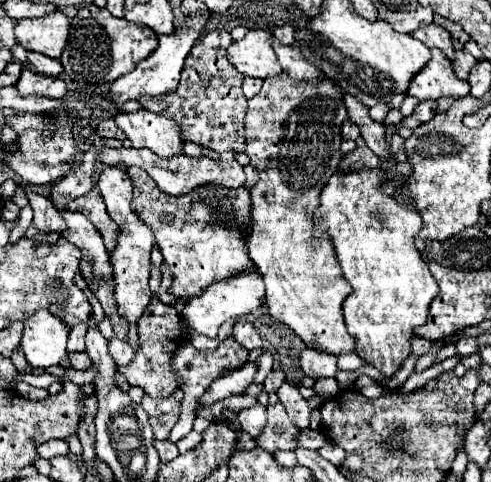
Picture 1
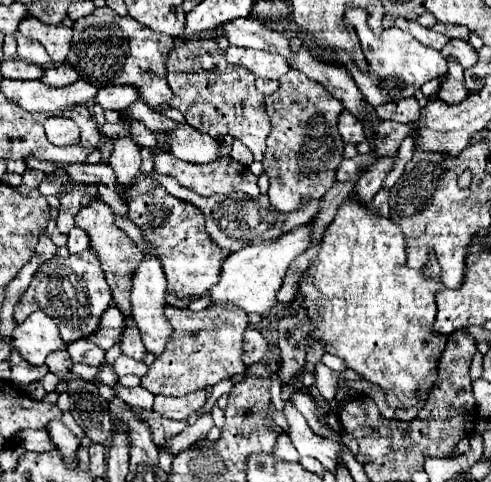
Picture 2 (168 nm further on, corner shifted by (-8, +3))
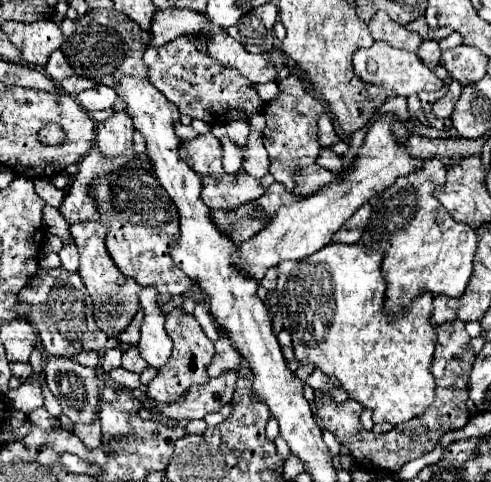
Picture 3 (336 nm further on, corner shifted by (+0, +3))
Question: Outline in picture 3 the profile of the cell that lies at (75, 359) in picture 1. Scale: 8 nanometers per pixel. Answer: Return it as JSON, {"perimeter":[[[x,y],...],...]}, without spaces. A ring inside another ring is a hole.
{"perimeter":[[[80,352],[80,354],[76,354],[76,362],[80,362],[82,366],[96,368],[100,364],[100,356],[96,352]]]}

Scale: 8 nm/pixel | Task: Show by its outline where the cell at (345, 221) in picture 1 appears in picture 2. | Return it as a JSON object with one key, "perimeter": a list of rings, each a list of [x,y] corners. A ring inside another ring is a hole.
{"perimeter":[[[350,194],[340,206],[324,232],[320,254],[314,258],[306,274],[300,278],[298,290],[306,302],[302,308],[312,320],[314,328],[312,338],[324,342],[330,354],[342,358],[348,368],[360,372],[372,384],[378,384],[386,390],[386,402],[392,408],[414,406],[416,396],[424,394],[432,380],[432,368],[436,366],[446,338],[434,332],[436,300],[434,294],[444,288],[440,284],[440,266],[436,264],[434,254],[428,254],[428,264],[420,270],[406,266],[406,240],[400,232],[400,226],[392,218],[384,218],[372,208],[366,208],[356,194]]]}

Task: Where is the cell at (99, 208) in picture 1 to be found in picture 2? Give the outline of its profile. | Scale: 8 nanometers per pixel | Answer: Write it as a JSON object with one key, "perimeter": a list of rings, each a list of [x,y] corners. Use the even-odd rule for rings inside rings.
{"perimeter":[[[92,200],[88,206],[84,206],[78,214],[76,214],[76,226],[84,228],[90,236],[90,244],[92,248],[98,252],[98,258],[102,262],[102,270],[106,276],[106,282],[110,284],[112,296],[114,296],[114,304],[122,310],[122,314],[130,314],[130,274],[134,272],[134,268],[138,266],[138,262],[142,260],[142,252],[140,248],[126,236],[126,232],[122,232],[116,222],[114,222],[114,212],[112,208],[102,202],[102,200]]]}

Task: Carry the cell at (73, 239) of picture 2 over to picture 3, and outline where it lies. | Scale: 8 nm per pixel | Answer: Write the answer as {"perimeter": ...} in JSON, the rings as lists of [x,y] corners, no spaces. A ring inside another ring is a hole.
{"perimeter":[[[74,240],[64,244],[64,248],[60,250],[60,258],[62,258],[62,268],[64,270],[78,272],[78,250],[74,246]]]}

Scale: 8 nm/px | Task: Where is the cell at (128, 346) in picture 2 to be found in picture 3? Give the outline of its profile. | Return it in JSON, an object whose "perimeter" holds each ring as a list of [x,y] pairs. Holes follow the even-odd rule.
{"perimeter":[[[128,348],[122,354],[122,368],[130,370],[130,372],[136,372],[136,374],[142,374],[144,368],[148,368],[148,364],[144,362],[144,358],[140,356],[140,352],[136,348]]]}

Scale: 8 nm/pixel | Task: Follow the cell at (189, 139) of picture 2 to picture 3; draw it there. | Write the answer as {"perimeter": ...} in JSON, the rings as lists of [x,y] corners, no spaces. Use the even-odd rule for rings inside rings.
{"perimeter":[[[208,132],[206,136],[198,136],[190,142],[182,142],[182,156],[200,176],[212,176],[220,180],[220,176],[224,174],[222,144],[212,132]]]}

